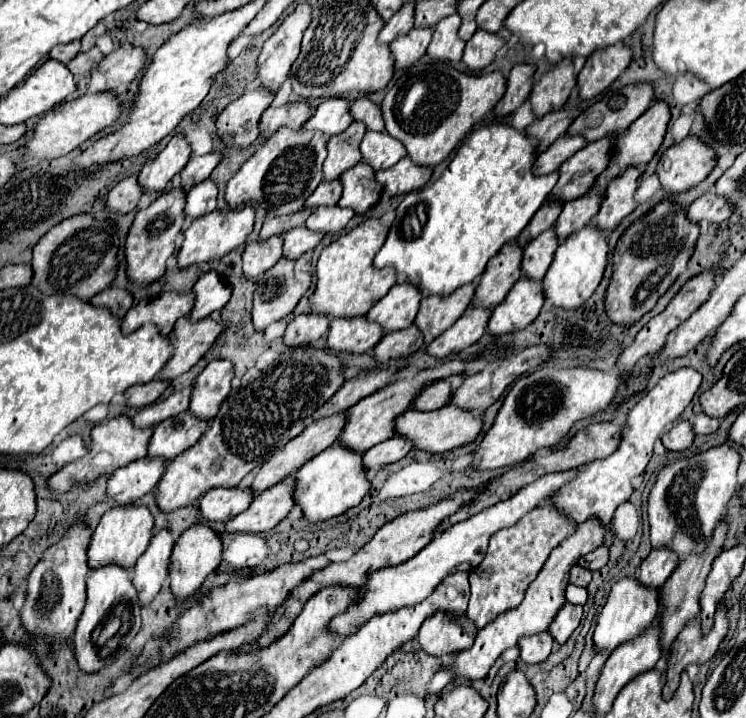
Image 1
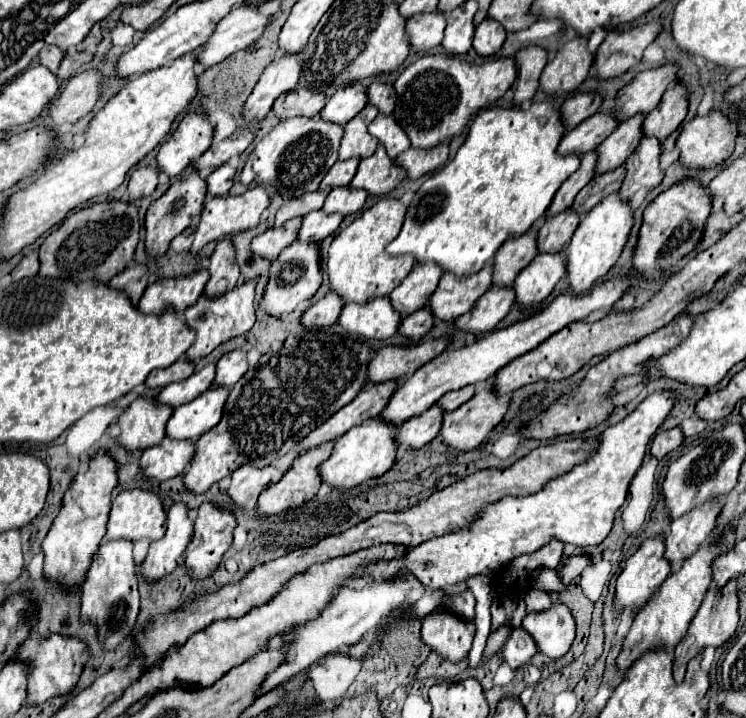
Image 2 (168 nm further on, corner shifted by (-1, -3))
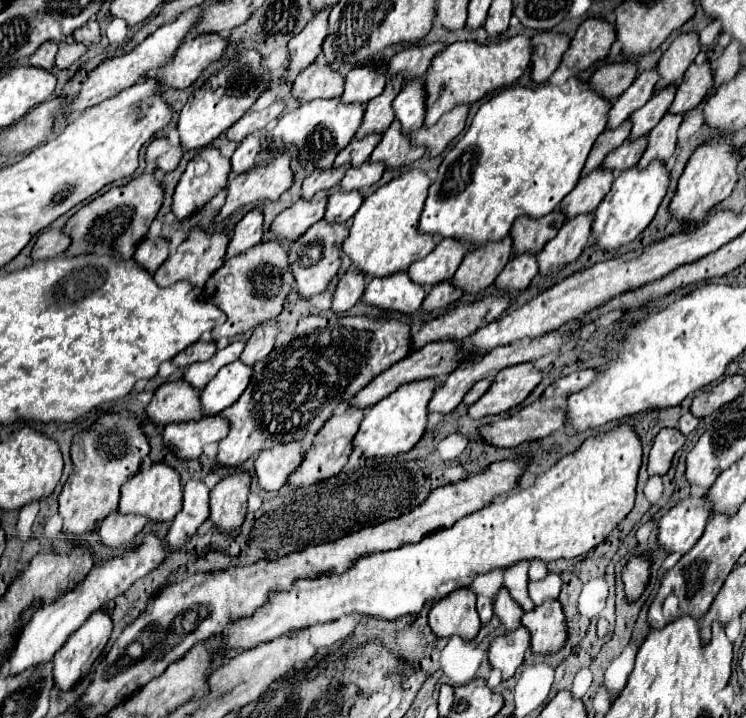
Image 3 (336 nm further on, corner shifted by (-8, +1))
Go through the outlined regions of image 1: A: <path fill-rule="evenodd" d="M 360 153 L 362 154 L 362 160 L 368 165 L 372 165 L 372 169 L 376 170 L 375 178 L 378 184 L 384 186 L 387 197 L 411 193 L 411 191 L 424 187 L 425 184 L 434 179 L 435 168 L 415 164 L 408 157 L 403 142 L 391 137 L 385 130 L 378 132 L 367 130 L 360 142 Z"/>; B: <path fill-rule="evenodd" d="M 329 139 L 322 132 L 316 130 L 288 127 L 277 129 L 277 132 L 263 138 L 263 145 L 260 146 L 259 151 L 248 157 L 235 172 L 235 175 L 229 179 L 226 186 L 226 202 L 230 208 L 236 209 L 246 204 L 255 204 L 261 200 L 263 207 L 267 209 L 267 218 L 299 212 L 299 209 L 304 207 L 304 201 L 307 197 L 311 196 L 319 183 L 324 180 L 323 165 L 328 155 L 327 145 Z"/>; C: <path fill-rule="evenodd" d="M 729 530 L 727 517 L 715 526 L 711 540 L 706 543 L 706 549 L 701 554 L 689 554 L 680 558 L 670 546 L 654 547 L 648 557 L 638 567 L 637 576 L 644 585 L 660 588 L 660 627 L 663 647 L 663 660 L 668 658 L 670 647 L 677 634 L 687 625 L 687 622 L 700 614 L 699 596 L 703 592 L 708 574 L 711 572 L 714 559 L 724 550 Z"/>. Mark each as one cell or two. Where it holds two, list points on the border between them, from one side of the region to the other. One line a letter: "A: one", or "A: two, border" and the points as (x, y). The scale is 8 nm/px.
A: two, border (407, 156), (405, 155), (388, 168), (376, 171)
B: one
C: two, border (681, 559), (671, 574), (660, 588)

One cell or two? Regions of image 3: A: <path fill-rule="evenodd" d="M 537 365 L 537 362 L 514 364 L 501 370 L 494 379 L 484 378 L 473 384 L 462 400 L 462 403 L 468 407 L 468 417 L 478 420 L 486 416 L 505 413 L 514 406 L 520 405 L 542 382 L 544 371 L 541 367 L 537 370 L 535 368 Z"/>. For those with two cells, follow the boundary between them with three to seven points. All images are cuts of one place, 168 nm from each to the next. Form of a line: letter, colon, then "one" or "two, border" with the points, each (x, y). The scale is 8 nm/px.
A: two, border (493, 379), (491, 385), (473, 403), (467, 406)

